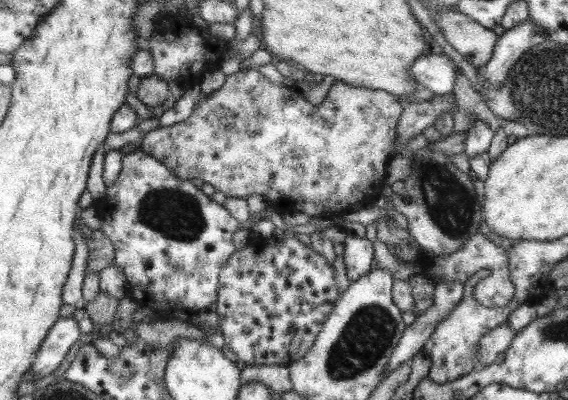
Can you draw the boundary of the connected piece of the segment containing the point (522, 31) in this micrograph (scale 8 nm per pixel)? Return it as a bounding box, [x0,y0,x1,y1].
[476,19,544,89]

